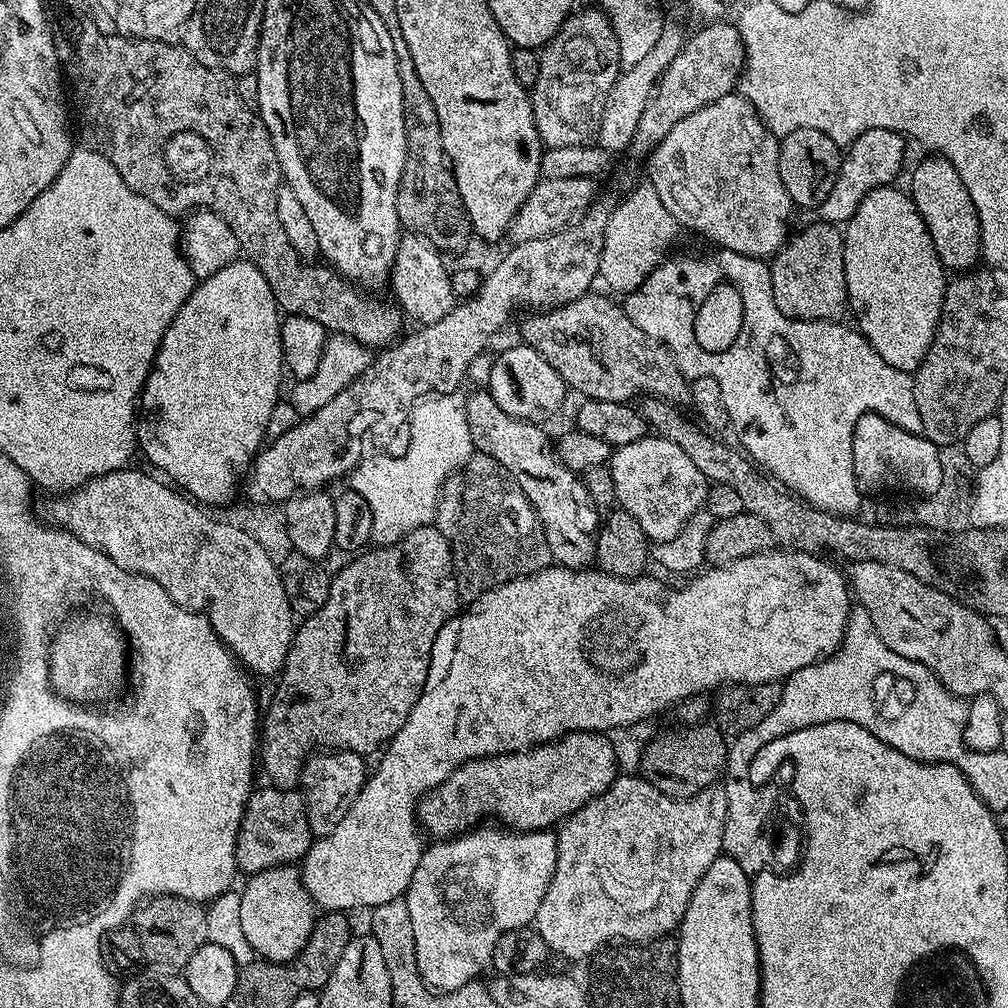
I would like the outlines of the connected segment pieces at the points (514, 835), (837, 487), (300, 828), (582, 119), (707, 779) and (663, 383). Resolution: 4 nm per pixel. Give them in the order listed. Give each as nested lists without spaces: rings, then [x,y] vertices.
[[[476,826],[471,830],[449,839],[432,842],[425,847],[418,862],[418,870],[414,870],[414,878],[410,882],[406,899],[410,910],[410,922],[414,925],[414,954],[418,962],[418,974],[428,983],[428,987],[437,992],[453,992],[458,986],[466,986],[470,981],[477,979],[483,968],[487,969],[492,962],[494,946],[502,934],[510,930],[527,928],[535,921],[538,914],[538,906],[542,906],[542,898],[546,898],[546,890],[552,881],[554,866],[556,865],[556,832],[541,830],[538,832],[518,832],[509,830],[504,826],[496,828],[484,828]]]
[[[774,294],[768,298],[762,296],[760,306],[766,304],[762,300],[768,302],[768,322],[784,322],[778,330],[778,334],[782,334],[778,338],[780,344],[776,344],[776,340],[770,342],[770,356],[774,356],[776,346],[784,346],[784,354],[790,354],[794,334],[800,334],[802,346],[808,348],[802,348],[802,356],[798,356],[804,368],[802,376],[806,378],[794,374],[794,364],[768,364],[768,392],[780,406],[784,422],[756,420],[750,398],[736,396],[736,402],[726,402],[731,431],[736,431],[739,447],[789,493],[826,513],[851,517],[859,513],[856,511],[862,499],[854,478],[854,426],[864,412],[876,412],[894,422],[894,426],[902,426],[902,430],[922,433],[922,417],[918,414],[918,402],[914,402],[913,373],[894,370],[894,366],[882,362],[868,339],[855,327],[847,328],[840,324],[844,322],[831,320],[790,320],[774,306]]]
[[[263,787],[248,795],[236,839],[236,867],[244,874],[270,870],[279,864],[295,865],[303,861],[314,839],[308,825],[304,793],[291,788]]]
[[[599,7],[573,11],[564,24],[554,34],[554,38],[544,45],[540,52],[538,82],[530,90],[534,126],[540,135],[540,143],[554,146],[582,146],[593,143],[600,135],[602,114],[606,110],[606,98],[620,76],[622,67],[619,60],[618,38],[607,14]]]
[[[711,723],[680,726],[677,732],[668,732],[645,746],[639,771],[644,779],[662,790],[662,794],[673,800],[688,800],[702,790],[713,787],[721,779],[726,768],[728,749],[724,733]]]
[[[585,294],[582,298],[578,298],[574,302],[569,304],[562,304],[558,308],[549,308],[547,310],[536,310],[520,324],[520,332],[522,335],[523,343],[527,344],[528,347],[538,350],[538,354],[542,354],[542,358],[546,358],[546,362],[550,362],[550,366],[554,366],[554,370],[559,376],[564,379],[565,385],[569,389],[572,388],[576,392],[581,392],[581,397],[590,400],[601,400],[602,402],[622,402],[623,404],[635,401],[635,396],[639,398],[659,398],[661,400],[667,400],[669,404],[677,406],[684,406],[689,403],[690,400],[690,384],[685,379],[683,373],[680,372],[679,367],[676,365],[676,360],[672,354],[668,351],[666,345],[661,344],[652,337],[648,337],[647,334],[643,333],[642,330],[634,326],[634,323],[626,316],[623,307],[619,303],[616,304],[611,300],[613,297],[608,296],[596,296],[597,294]]]

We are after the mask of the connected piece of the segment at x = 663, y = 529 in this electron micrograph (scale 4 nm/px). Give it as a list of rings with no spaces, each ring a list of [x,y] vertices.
[[[649,434],[630,446],[615,449],[607,465],[614,478],[615,503],[634,517],[649,541],[661,544],[686,526],[694,513],[704,508],[710,481],[694,466],[690,454],[674,441],[659,434]]]

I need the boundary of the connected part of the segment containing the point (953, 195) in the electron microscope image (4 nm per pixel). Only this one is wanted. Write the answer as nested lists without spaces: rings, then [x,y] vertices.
[[[928,154],[925,157],[912,172],[910,195],[914,206],[922,222],[926,222],[928,233],[934,242],[934,250],[945,269],[971,270],[977,267],[982,256],[980,223],[974,210],[974,202],[970,202],[970,194],[962,178],[958,178],[958,170],[954,170],[949,160],[939,154]]]

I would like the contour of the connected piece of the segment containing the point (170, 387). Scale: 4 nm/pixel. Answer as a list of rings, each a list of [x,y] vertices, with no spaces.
[[[237,258],[230,261],[227,268],[218,270],[218,274],[197,283],[190,298],[186,298],[186,302],[182,302],[178,314],[170,322],[170,326],[158,346],[152,369],[148,371],[144,389],[140,392],[136,418],[136,443],[139,451],[141,453],[144,451],[145,458],[153,464],[153,466],[151,465],[153,469],[161,468],[165,472],[163,475],[179,491],[187,494],[193,501],[199,502],[201,505],[226,503],[235,494],[236,487],[239,484],[241,487],[242,481],[250,471],[252,461],[255,460],[257,452],[265,443],[264,431],[267,430],[268,423],[272,420],[272,411],[275,410],[276,399],[280,396],[280,375],[285,375],[286,372],[282,354],[282,338],[280,337],[281,323],[282,313],[270,290],[270,282],[266,282],[266,278],[262,278],[262,270],[258,270],[258,266],[254,266],[252,261],[247,258]]]

